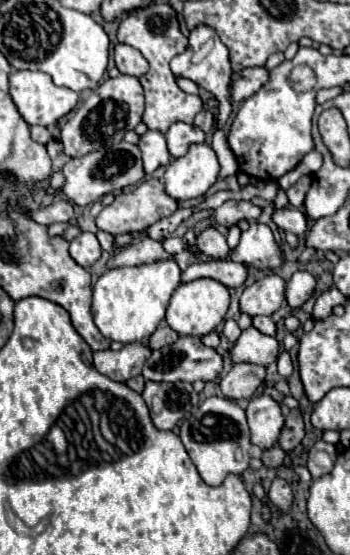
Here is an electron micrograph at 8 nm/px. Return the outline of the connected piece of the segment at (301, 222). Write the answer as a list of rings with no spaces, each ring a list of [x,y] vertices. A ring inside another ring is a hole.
[[[283,207],[283,209],[275,209],[273,213],[273,221],[277,223],[279,229],[283,231],[291,231],[297,237],[303,237],[307,231],[307,217],[305,213],[301,213],[295,207]]]

